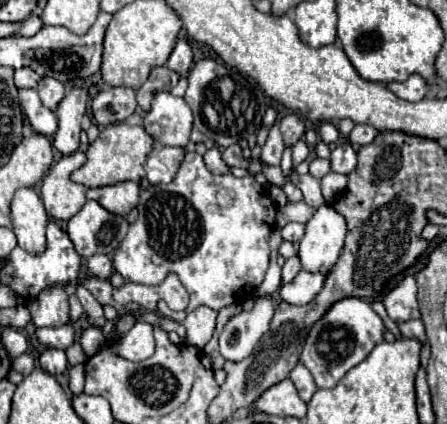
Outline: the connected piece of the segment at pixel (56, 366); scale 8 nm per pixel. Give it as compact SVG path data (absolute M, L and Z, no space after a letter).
M45 349L41 355L39 355L39 367L51 375L61 375L65 369L67 369L67 357L65 357L65 351L63 349Z

